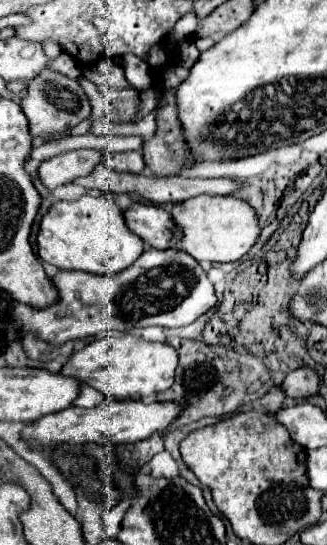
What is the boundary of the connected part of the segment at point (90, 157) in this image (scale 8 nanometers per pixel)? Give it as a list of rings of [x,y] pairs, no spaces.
[[[69,150],[57,154],[39,166],[39,178],[49,190],[55,190],[65,182],[73,182],[75,178],[93,172],[101,156],[103,156],[101,150]]]

